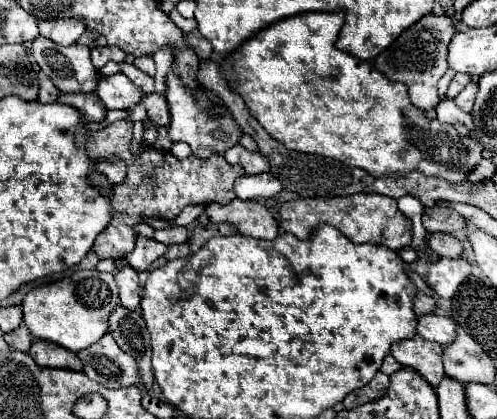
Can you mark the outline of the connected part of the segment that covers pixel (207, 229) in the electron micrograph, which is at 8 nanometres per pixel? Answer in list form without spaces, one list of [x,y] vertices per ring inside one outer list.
[[[207,223],[207,225],[197,225],[193,229],[193,235],[189,237],[189,245],[191,245],[191,255],[197,253],[211,237],[215,235],[235,235],[237,229],[229,223],[221,223],[221,225],[213,225],[213,223]]]

